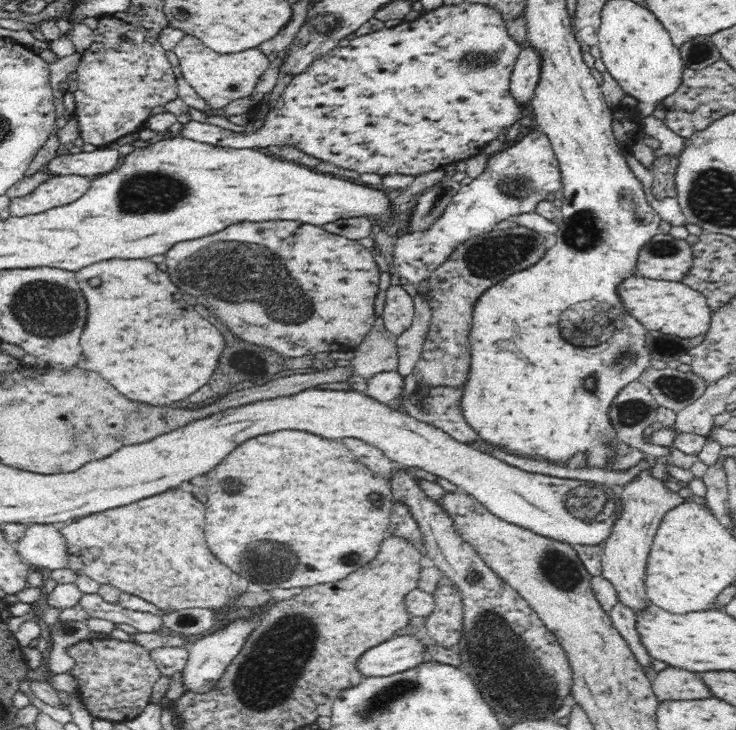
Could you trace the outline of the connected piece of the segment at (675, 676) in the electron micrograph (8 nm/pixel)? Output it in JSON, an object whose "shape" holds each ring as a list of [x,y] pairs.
{"shape":[[[666,668],[656,674],[652,682],[658,700],[704,700],[713,696],[712,691],[698,674],[682,668]]]}

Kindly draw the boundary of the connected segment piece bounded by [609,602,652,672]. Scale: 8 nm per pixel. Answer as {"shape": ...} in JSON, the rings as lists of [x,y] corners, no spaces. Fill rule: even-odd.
{"shape":[[[620,602],[615,604],[615,607],[612,608],[609,612],[610,620],[612,625],[616,627],[616,630],[620,632],[620,635],[626,639],[630,650],[634,652],[636,660],[644,666],[644,670],[648,672],[650,666],[652,666],[652,658],[650,654],[646,652],[646,648],[642,646],[642,641],[639,635],[639,632],[636,628],[636,615],[634,611],[624,607]]]}

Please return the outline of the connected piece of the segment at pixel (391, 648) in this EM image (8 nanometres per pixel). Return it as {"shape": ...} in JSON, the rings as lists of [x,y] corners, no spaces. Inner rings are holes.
{"shape":[[[403,635],[373,646],[358,659],[358,670],[365,677],[392,676],[416,668],[424,661],[426,641],[418,635]]]}

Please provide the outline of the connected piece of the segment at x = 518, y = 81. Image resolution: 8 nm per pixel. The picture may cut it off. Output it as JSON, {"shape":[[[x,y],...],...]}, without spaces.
{"shape":[[[529,46],[520,51],[510,79],[510,90],[521,106],[529,107],[542,74],[541,62],[541,52],[535,48]]]}

